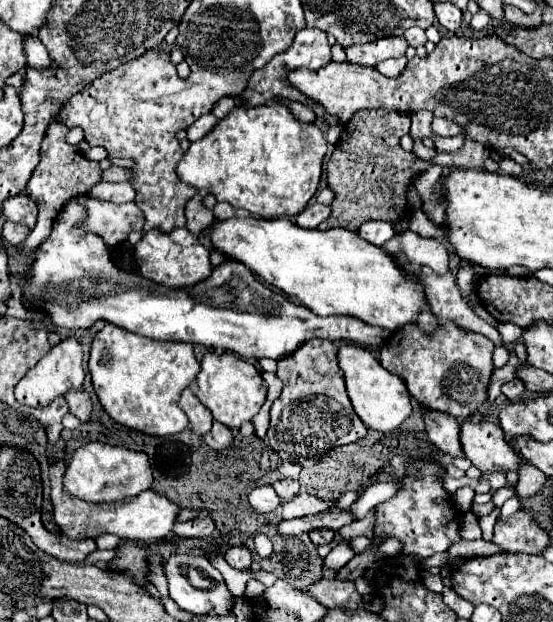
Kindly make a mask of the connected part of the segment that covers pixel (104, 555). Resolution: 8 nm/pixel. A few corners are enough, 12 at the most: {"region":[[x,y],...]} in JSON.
{"region":[[93,551],[83,565],[113,561],[115,551]]}

